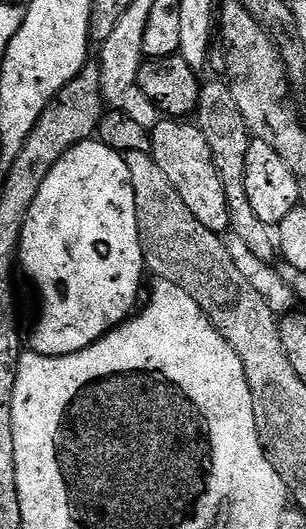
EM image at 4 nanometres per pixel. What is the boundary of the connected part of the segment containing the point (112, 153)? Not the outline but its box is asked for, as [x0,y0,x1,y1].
[18,138,144,355]

